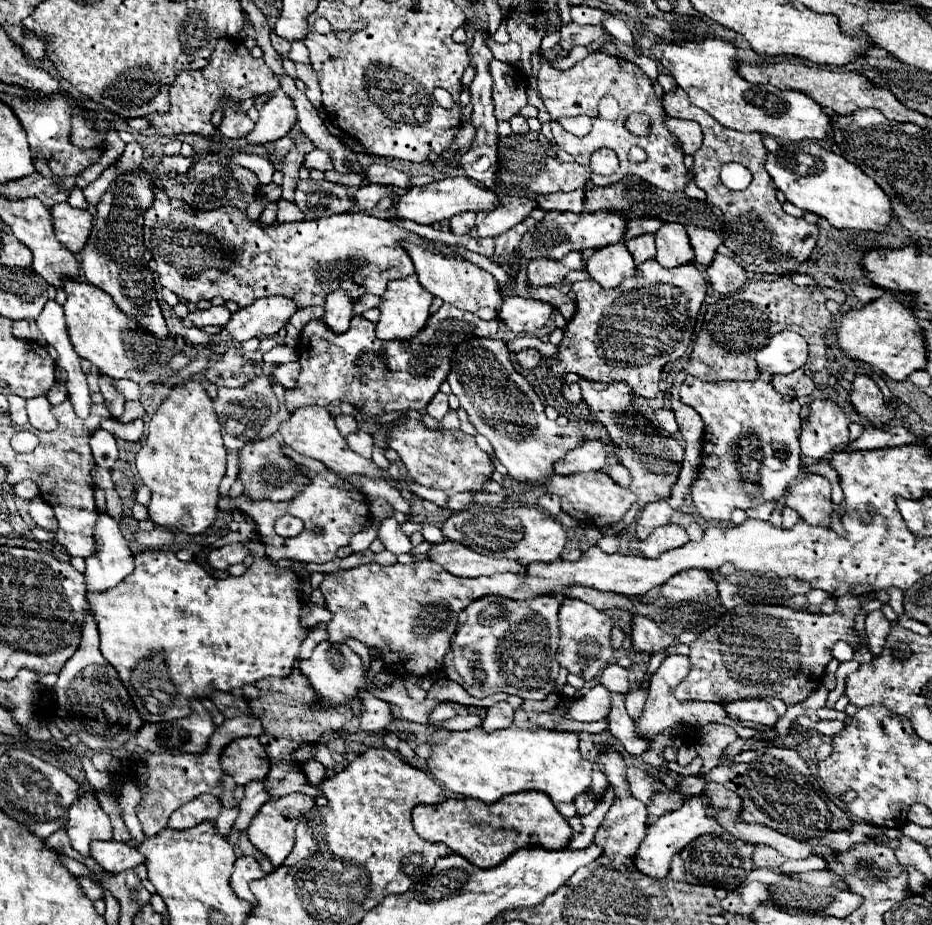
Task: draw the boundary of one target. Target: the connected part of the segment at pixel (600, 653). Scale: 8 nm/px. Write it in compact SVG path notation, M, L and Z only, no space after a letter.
M565 597L559 609L559 629L561 629L559 651L557 651L559 665L585 681L597 679L599 673L605 669L605 665L609 665L609 661L613 659L611 627L613 627L613 619L607 613L587 605L581 599Z

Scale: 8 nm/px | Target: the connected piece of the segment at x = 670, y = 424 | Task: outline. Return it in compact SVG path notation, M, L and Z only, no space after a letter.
M659 409L657 411L657 417L659 417L659 425L669 431L669 433L675 433L677 431L677 425L675 425L675 419L673 419L673 413L667 411L667 409Z

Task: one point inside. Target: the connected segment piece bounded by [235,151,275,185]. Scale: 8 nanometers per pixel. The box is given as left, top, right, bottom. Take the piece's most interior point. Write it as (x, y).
(263, 168)

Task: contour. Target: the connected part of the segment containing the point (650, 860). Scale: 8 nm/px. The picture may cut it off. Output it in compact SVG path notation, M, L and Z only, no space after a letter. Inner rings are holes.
M707 783L707 791L699 797L691 797L683 803L681 809L671 811L659 819L655 819L649 827L647 827L647 835L643 839L643 843L639 845L639 851L635 853L635 867L639 867L639 871L643 871L649 877L655 879L663 879L669 873L669 865L671 865L671 857L675 853L679 853L687 843L691 843L693 839L697 839L699 835L705 833L723 833L723 829L719 827L719 823L715 819L711 819L711 815L719 809L729 809L733 815L737 815L741 811L741 799L731 793L727 787L719 785L719 783Z

